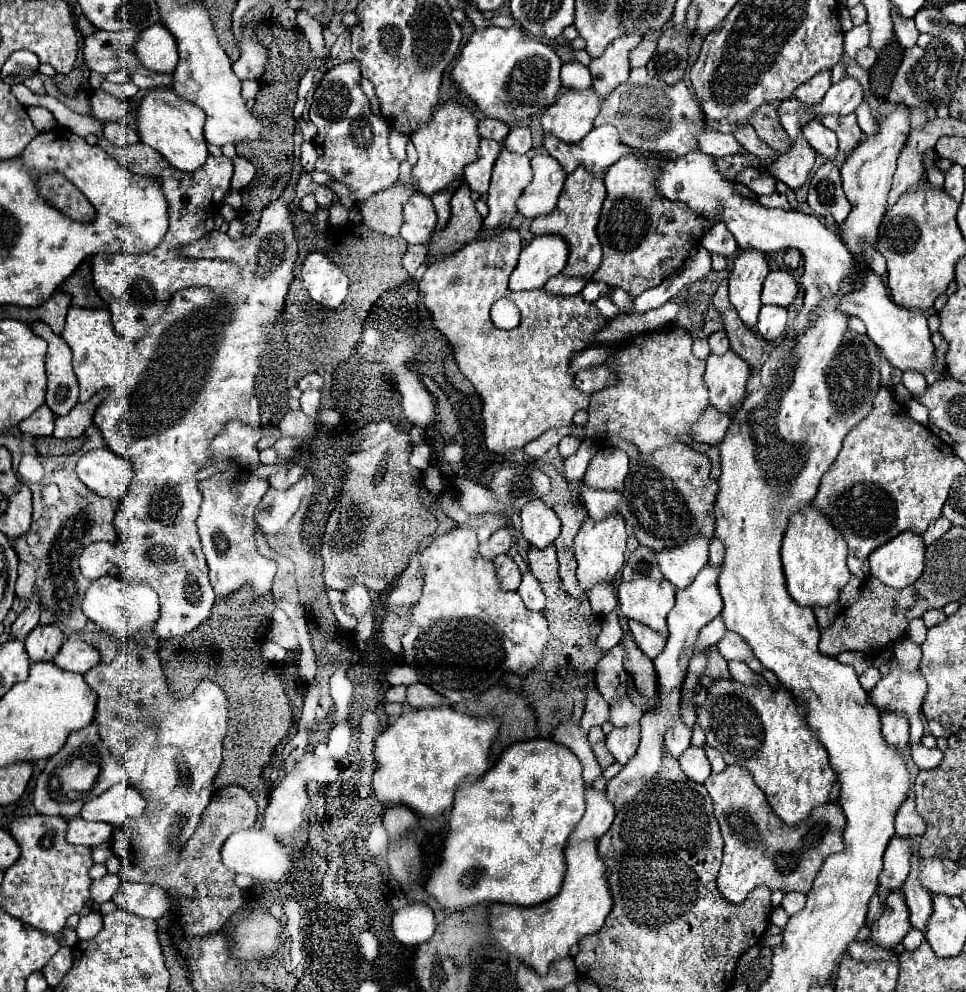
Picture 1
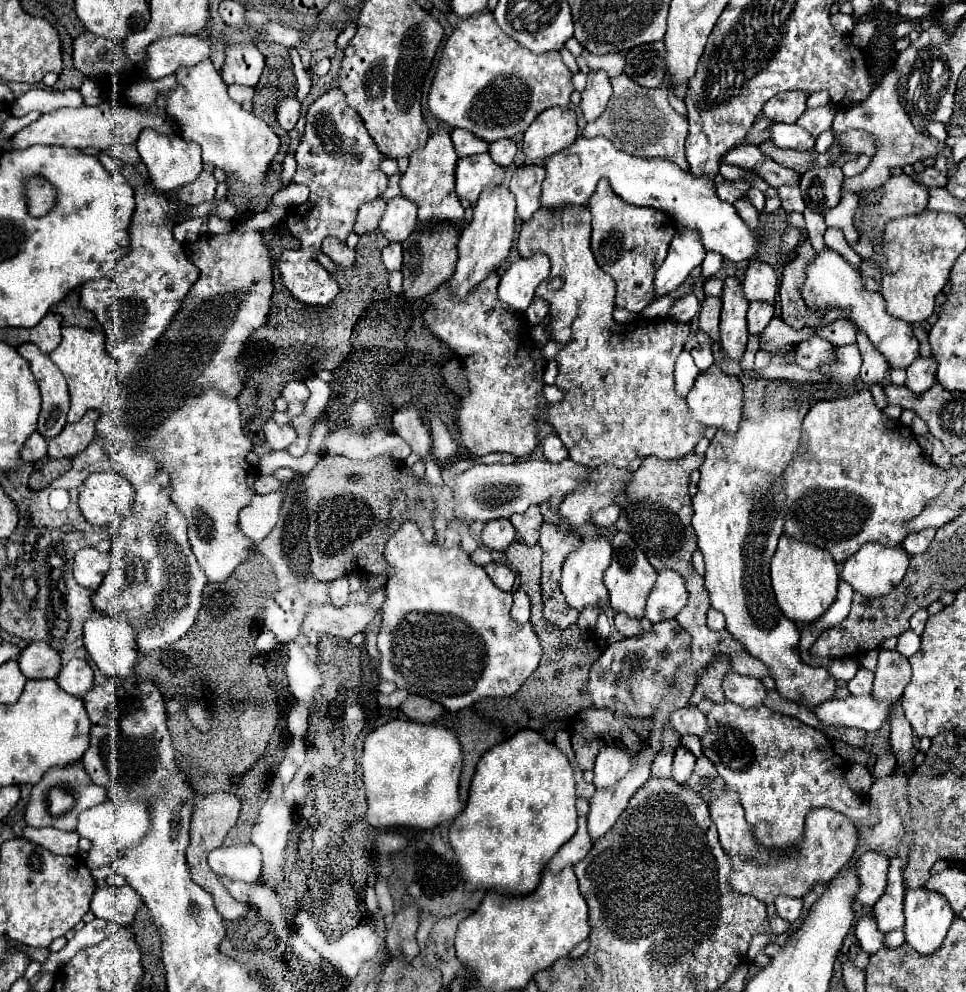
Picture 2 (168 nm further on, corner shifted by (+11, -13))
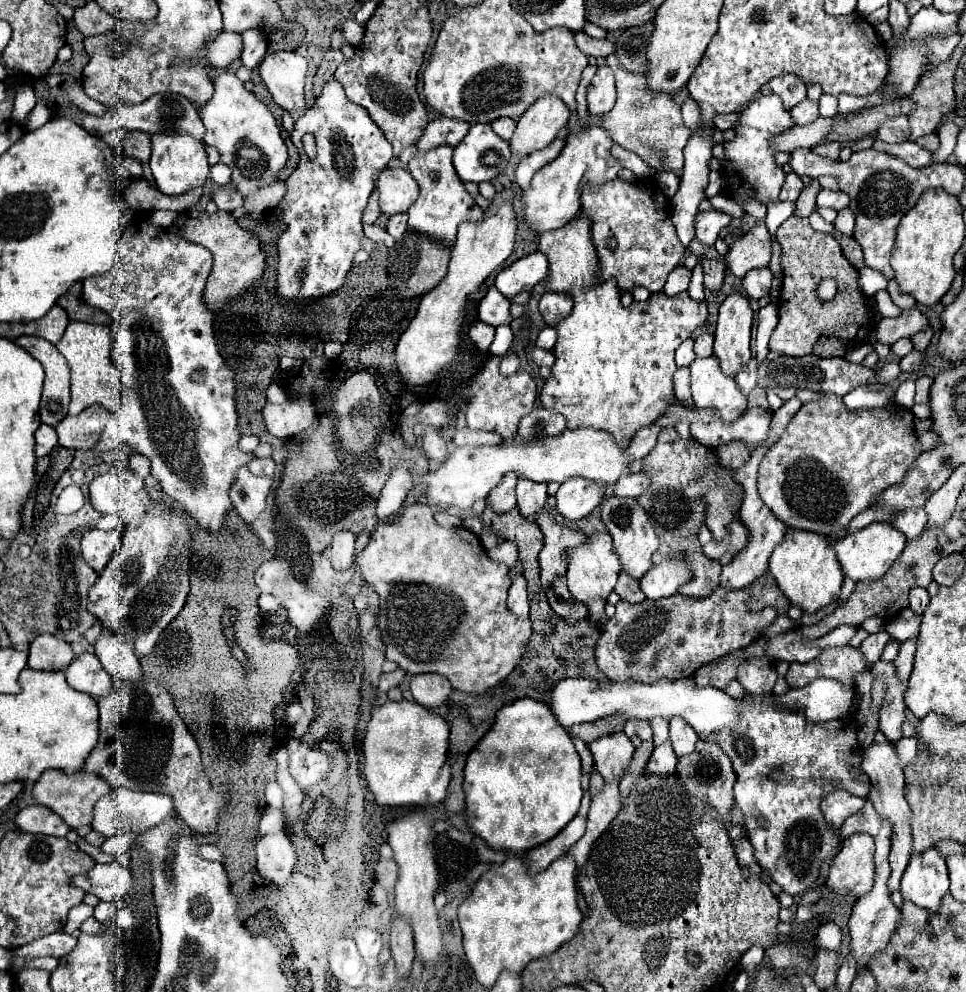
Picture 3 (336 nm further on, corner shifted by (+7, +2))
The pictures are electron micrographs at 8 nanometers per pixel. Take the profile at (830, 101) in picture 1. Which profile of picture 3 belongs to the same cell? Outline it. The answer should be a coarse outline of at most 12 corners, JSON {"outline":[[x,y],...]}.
{"outline":[[804,99],[790,109],[796,125],[808,125],[820,115],[818,101]]}

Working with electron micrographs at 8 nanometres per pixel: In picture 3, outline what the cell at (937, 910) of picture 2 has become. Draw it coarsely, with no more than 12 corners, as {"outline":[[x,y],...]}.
{"outline":[[912,853],[904,899],[936,911],[948,891],[946,857]]}

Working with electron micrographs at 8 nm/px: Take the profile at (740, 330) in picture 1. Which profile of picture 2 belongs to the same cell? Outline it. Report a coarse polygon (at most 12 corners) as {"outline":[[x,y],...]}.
{"outline":[[706,298],[698,316],[700,330],[714,342],[718,334],[720,298]]}

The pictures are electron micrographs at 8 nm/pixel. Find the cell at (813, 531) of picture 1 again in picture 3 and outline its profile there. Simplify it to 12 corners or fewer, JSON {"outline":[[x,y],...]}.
{"outline":[[790,529],[768,571],[806,613],[844,581],[824,535]]}

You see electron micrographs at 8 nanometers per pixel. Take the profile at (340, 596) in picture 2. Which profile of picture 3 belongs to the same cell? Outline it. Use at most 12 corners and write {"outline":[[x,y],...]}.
{"outline":[[338,531],[328,547],[334,569],[344,571],[354,563],[350,531]]}

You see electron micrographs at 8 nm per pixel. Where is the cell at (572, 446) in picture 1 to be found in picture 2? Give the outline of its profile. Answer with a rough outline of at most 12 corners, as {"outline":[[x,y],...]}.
{"outline":[[558,436],[542,442],[548,462],[558,464],[568,458],[566,446]]}

